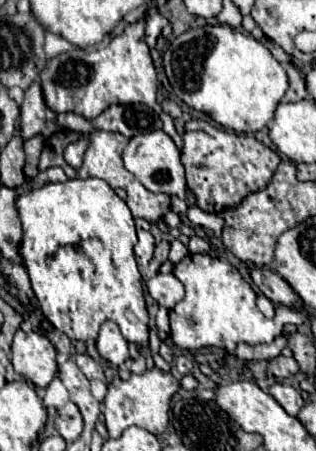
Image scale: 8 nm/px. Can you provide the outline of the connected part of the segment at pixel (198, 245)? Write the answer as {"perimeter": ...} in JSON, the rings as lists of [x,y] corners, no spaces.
{"perimeter":[[[193,236],[190,238],[187,248],[191,254],[207,253],[211,250],[209,244],[198,236]]]}

